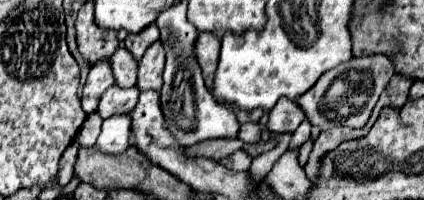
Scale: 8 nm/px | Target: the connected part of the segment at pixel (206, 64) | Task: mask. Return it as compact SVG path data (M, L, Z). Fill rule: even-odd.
M200 32L196 40L196 56L204 74L204 80L212 80L216 66L218 66L218 52L220 52L220 38L212 36L210 32Z

